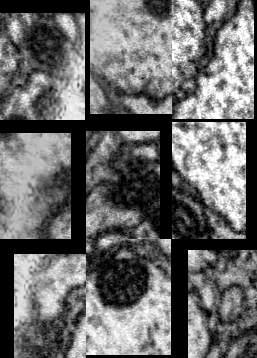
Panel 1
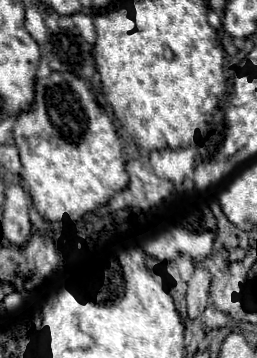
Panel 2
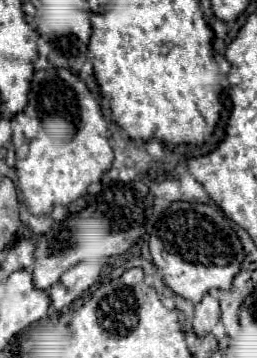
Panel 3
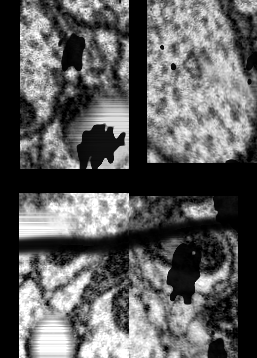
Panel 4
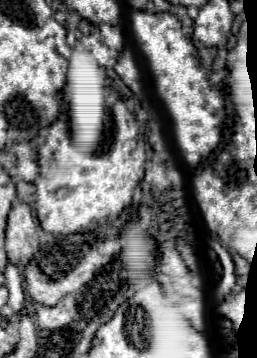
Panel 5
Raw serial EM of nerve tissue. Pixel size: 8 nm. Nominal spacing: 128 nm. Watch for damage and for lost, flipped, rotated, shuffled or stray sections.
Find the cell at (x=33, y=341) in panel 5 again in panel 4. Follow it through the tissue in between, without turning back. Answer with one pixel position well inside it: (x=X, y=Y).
(x=29, y=309)

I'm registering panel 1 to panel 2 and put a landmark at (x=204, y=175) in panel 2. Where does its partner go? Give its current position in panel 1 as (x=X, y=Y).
(x=180, y=143)

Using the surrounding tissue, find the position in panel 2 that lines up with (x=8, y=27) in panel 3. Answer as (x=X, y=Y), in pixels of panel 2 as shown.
(x=16, y=39)

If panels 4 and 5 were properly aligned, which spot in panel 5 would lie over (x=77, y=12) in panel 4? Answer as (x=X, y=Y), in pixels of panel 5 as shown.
(x=75, y=0)

